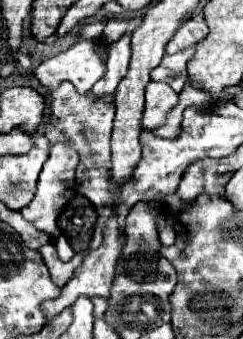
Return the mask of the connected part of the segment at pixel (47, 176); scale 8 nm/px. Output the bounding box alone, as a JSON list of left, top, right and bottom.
[20,142,80,237]

